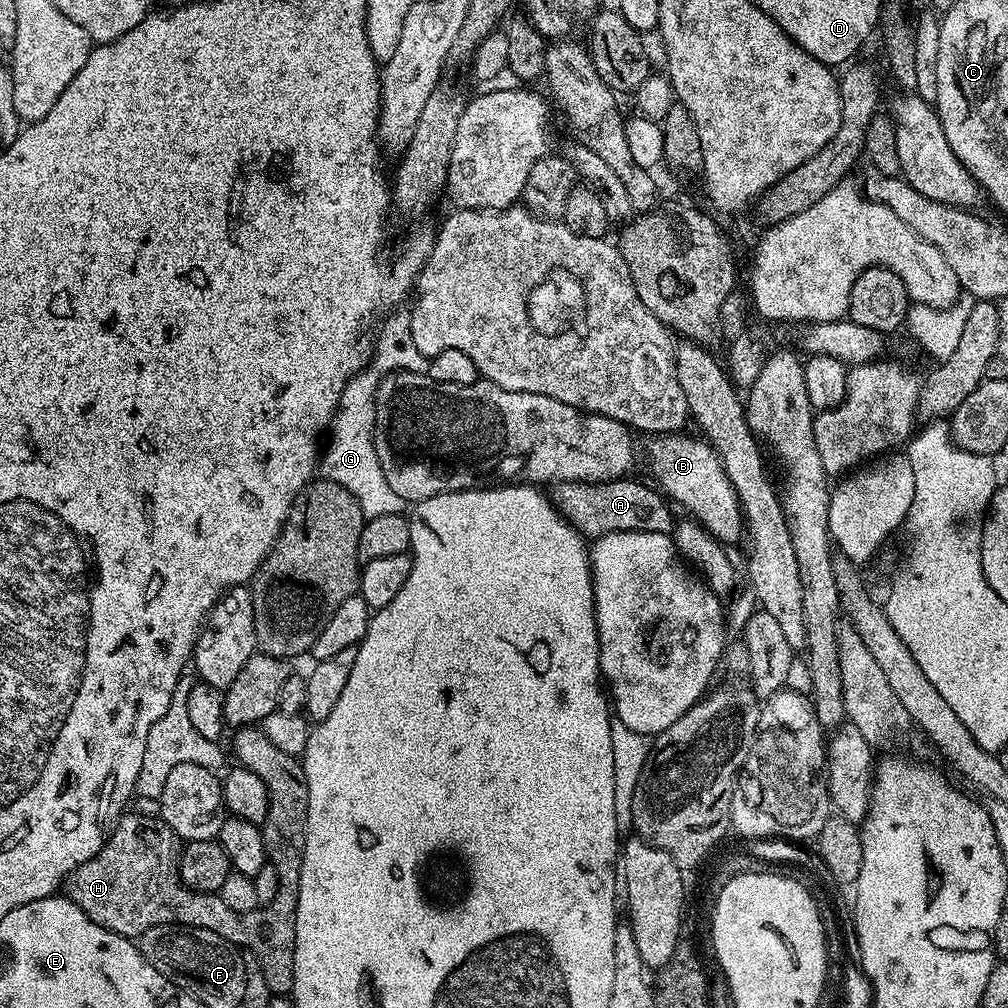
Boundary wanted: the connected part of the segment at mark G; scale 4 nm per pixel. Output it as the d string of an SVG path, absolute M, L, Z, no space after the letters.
M401 306L391 313L384 333L374 340L374 355L363 372L358 372L348 380L340 399L340 406L332 417L330 431L322 448L318 461L319 471L323 479L338 482L358 502L365 517L371 518L382 514L401 514L405 511L406 501L394 494L390 482L386 482L386 474L382 470L382 462L378 462L376 453L376 395L384 379L392 372L427 372L429 357L414 346L414 334L410 334L411 311Z

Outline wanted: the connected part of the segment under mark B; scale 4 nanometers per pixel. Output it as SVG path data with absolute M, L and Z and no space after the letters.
M656 434L648 444L648 464L652 467L655 483L673 505L681 504L687 515L700 524L721 544L731 546L745 531L740 499L726 478L726 470L718 454L703 438L691 440L685 434Z

